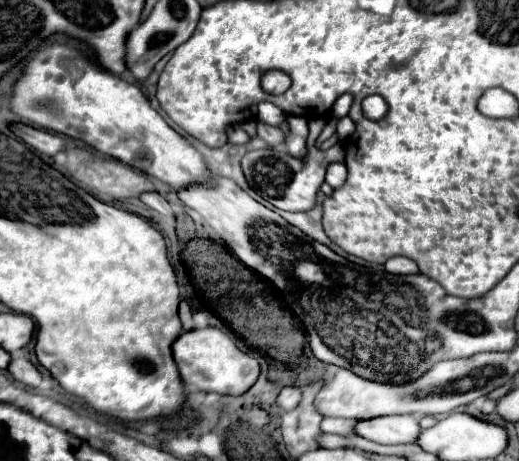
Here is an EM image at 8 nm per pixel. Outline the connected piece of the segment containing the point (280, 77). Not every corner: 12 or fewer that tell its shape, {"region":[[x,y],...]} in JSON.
{"region":[[270,70],[261,77],[269,94],[282,94],[291,83],[290,76]]}

